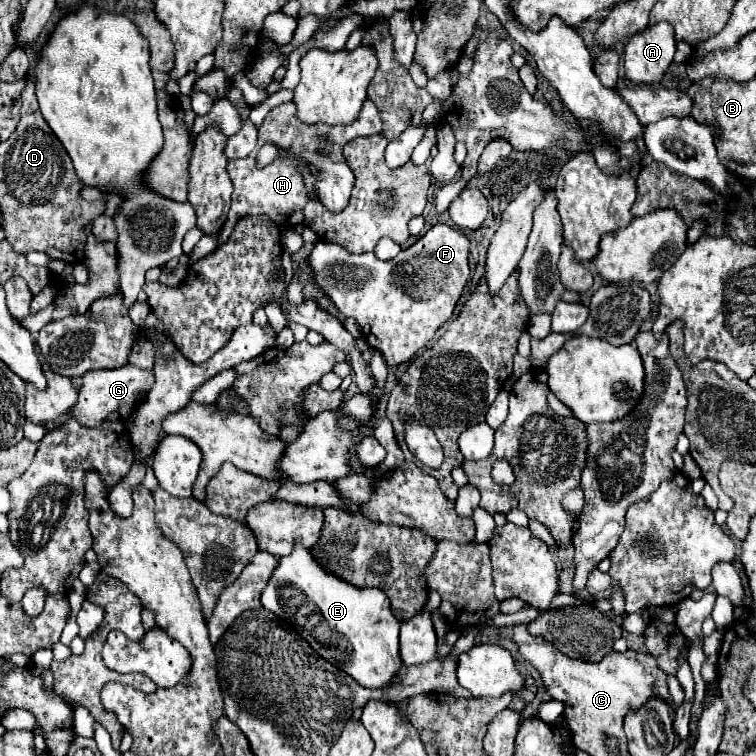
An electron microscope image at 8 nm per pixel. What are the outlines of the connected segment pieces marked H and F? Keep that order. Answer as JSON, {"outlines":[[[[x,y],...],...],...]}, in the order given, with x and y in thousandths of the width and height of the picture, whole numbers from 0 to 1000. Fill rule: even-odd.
{"outlines":[[[[483,132],[475,156],[467,164],[446,164],[446,167],[435,167],[435,164],[398,164],[398,159],[393,159],[393,143],[385,135],[374,135],[364,143],[358,143],[358,148],[351,153],[345,169],[343,169],[343,188],[340,188],[340,198],[335,198],[327,209],[313,209],[313,212],[303,212],[300,228],[303,235],[308,241],[308,265],[306,265],[306,278],[300,286],[300,294],[292,304],[290,320],[295,323],[311,294],[319,286],[356,286],[366,299],[372,302],[388,302],[393,296],[401,296],[401,283],[390,283],[393,278],[398,280],[403,275],[403,270],[409,267],[409,254],[403,249],[401,241],[401,220],[409,222],[409,228],[417,233],[417,259],[419,265],[438,280],[451,280],[459,267],[462,267],[462,257],[470,241],[470,230],[462,222],[462,217],[456,217],[456,206],[454,206],[454,196],[462,185],[470,185],[475,180],[493,180],[504,175],[504,156],[499,148],[499,140],[491,132]],[[353,188],[361,188],[364,196],[372,201],[372,206],[351,220],[351,222],[340,222],[340,201],[345,198],[345,193],[351,193]]],[[[581,294],[546,325],[530,331],[522,341],[512,347],[501,344],[493,333],[464,336],[446,323],[422,317],[409,336],[409,352],[414,357],[414,370],[419,381],[427,384],[427,389],[448,407],[454,418],[472,423],[483,452],[493,458],[493,463],[507,468],[512,484],[528,484],[530,479],[544,476],[552,463],[560,460],[597,421],[602,402],[620,370],[620,323],[620,315],[610,304]]]]}

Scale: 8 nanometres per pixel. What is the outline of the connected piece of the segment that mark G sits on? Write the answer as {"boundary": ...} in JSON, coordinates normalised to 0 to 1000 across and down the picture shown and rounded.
{"boundary":[[[165,481],[160,487],[152,489],[123,489],[123,492],[112,492],[112,497],[107,500],[110,508],[104,513],[104,532],[97,540],[97,553],[102,553],[110,563],[131,563],[136,561],[149,545],[157,545],[157,553],[163,553],[163,548],[168,545],[176,548],[181,542],[184,534],[184,524],[194,521],[197,513],[202,513],[202,492],[200,489],[189,489],[173,481]]]}

